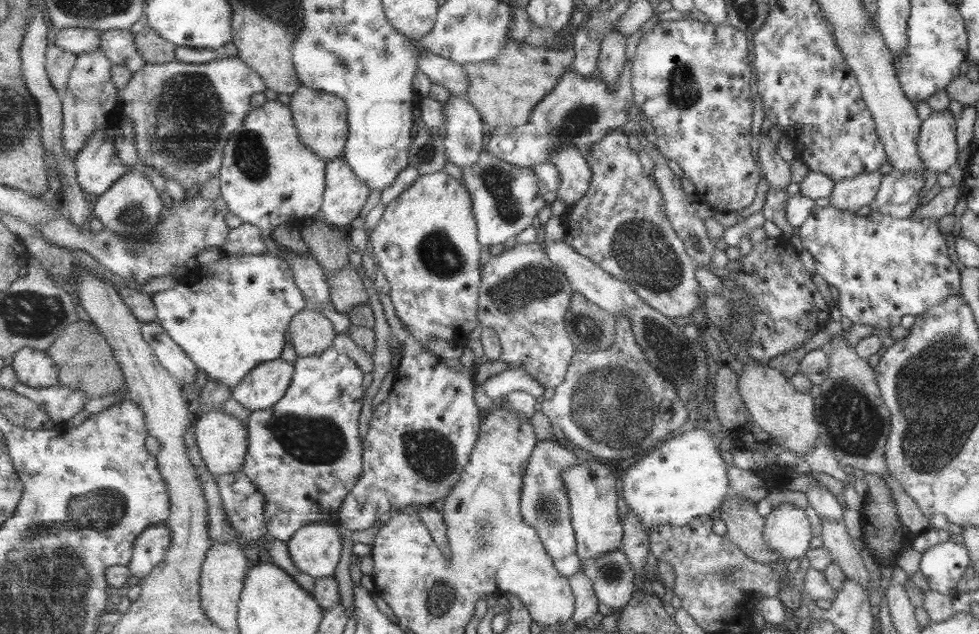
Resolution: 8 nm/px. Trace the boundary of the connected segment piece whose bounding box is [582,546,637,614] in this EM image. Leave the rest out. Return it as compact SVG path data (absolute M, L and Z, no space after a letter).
M622 546L613 552L604 554L601 558L596 558L587 566L583 565L582 572L591 579L598 600L603 605L615 609L616 614L619 612L619 609L622 610L624 606L627 606L627 602L631 600L631 596L637 590L637 583L635 583L636 572L632 569Z

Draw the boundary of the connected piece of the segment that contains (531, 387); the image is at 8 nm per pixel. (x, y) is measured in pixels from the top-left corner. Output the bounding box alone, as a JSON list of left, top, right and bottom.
[483,368,545,403]

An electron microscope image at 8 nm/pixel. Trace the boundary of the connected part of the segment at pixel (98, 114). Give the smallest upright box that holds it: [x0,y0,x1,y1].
[61,50,118,161]

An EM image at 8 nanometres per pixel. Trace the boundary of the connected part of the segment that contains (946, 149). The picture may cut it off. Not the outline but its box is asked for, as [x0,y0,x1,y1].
[917,116,958,173]

